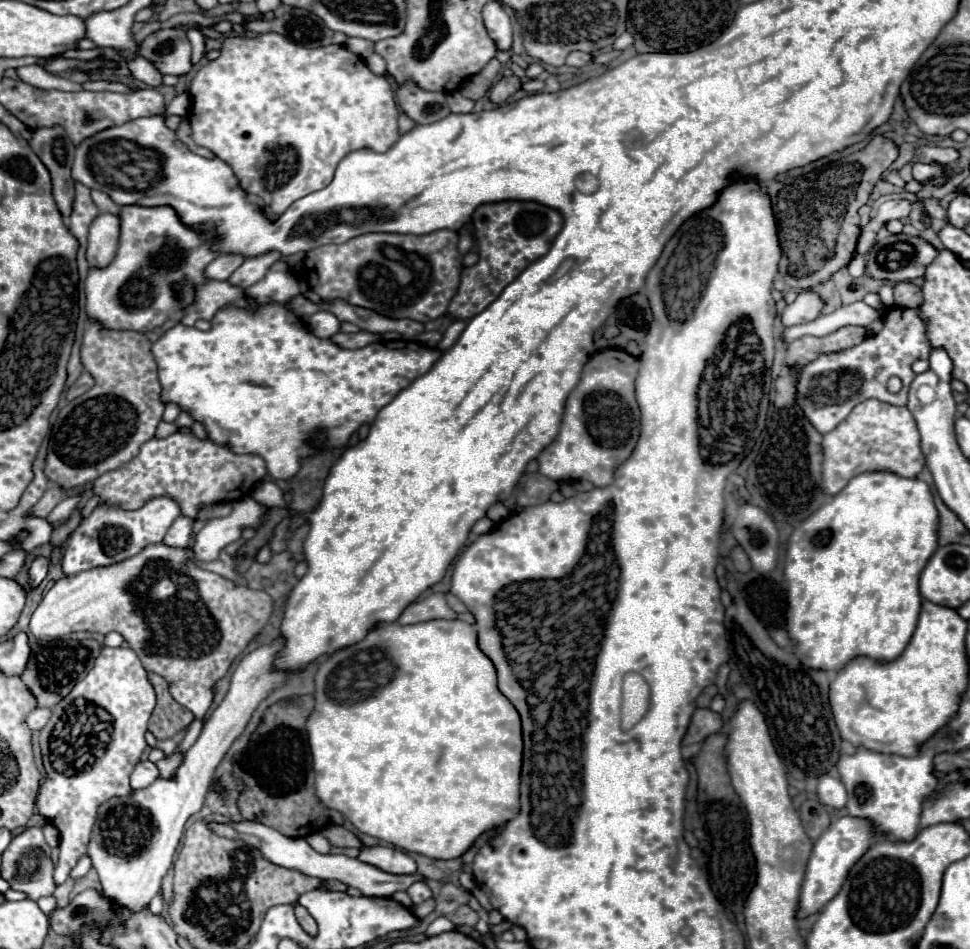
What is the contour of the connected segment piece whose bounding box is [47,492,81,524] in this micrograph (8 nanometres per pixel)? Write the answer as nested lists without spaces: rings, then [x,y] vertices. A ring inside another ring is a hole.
[[[77,492],[77,494],[71,494],[69,498],[65,498],[61,504],[57,504],[57,506],[53,508],[53,512],[47,516],[47,520],[49,520],[51,524],[65,522],[65,520],[71,516],[71,512],[77,508],[79,502],[81,502],[81,494],[79,494],[79,492]]]

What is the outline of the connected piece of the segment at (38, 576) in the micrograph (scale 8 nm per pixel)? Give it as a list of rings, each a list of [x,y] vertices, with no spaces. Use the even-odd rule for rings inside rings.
[[[37,556],[29,568],[29,586],[37,588],[45,580],[47,570],[49,570],[49,560],[43,556]]]

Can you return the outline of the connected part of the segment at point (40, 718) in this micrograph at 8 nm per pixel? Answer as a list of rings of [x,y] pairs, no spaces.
[[[35,708],[29,716],[27,716],[27,724],[29,724],[29,728],[31,730],[41,730],[45,724],[47,724],[47,720],[51,718],[51,710],[49,708]]]

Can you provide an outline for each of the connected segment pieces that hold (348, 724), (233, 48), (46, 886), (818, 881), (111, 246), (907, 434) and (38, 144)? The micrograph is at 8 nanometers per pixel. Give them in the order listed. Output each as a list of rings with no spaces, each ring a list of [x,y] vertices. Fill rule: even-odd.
[[[429,620],[411,626],[381,624],[359,644],[329,656],[315,676],[315,686],[315,710],[307,718],[313,770],[317,774],[315,792],[327,808],[339,810],[359,832],[385,840],[405,852],[417,852],[435,860],[455,860],[461,858],[483,832],[503,826],[519,814],[519,776],[523,758],[521,718],[513,704],[499,692],[495,666],[481,652],[477,628],[473,624],[463,620]]]
[[[275,32],[253,38],[229,36],[221,46],[221,56],[195,74],[189,94],[193,104],[187,118],[195,144],[209,148],[227,162],[239,186],[279,216],[295,200],[329,186],[337,164],[347,154],[361,148],[387,152],[399,140],[399,108],[387,76],[373,74],[359,56],[339,44],[309,50]]]
[[[27,828],[19,836],[15,836],[9,844],[9,848],[3,852],[3,864],[1,864],[1,876],[11,882],[13,890],[25,892],[31,900],[37,900],[41,896],[51,896],[55,890],[53,884],[53,862],[49,860],[49,848],[43,840],[41,828]]]
[[[843,816],[839,820],[835,820],[829,830],[825,830],[811,852],[811,858],[807,862],[807,870],[805,870],[805,880],[801,886],[801,896],[799,896],[799,908],[797,908],[797,918],[807,918],[811,914],[817,914],[841,888],[841,884],[845,882],[847,872],[851,870],[851,866],[863,856],[863,852],[869,848],[869,844],[879,838],[879,834],[875,834],[871,830],[871,824],[867,820],[861,818],[851,818],[851,816]]]
[[[99,214],[89,226],[87,262],[97,268],[107,266],[117,252],[117,240],[119,240],[119,216]]]
[[[865,400],[865,402],[857,404],[853,408],[853,412],[835,430],[831,430],[823,436],[821,448],[823,448],[821,478],[823,478],[823,494],[825,496],[835,496],[855,474],[885,470],[885,472],[893,472],[903,478],[917,478],[917,474],[925,466],[925,456],[919,446],[919,432],[917,432],[911,412],[903,406],[891,406],[891,404],[879,402],[879,400]]]
[[[61,126],[39,128],[31,138],[33,152],[47,166],[53,180],[53,196],[65,218],[73,212],[75,202],[75,182],[71,180],[71,166],[75,156],[75,146],[71,144],[67,132]]]

